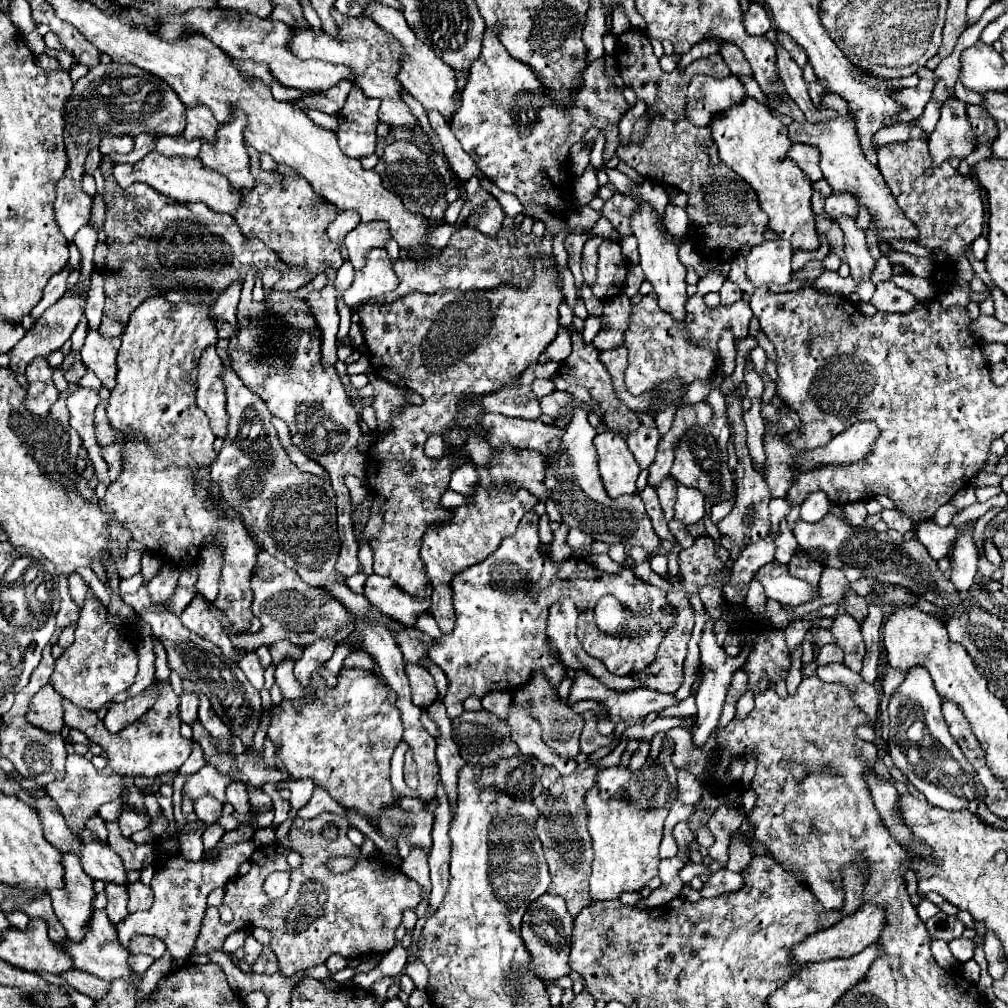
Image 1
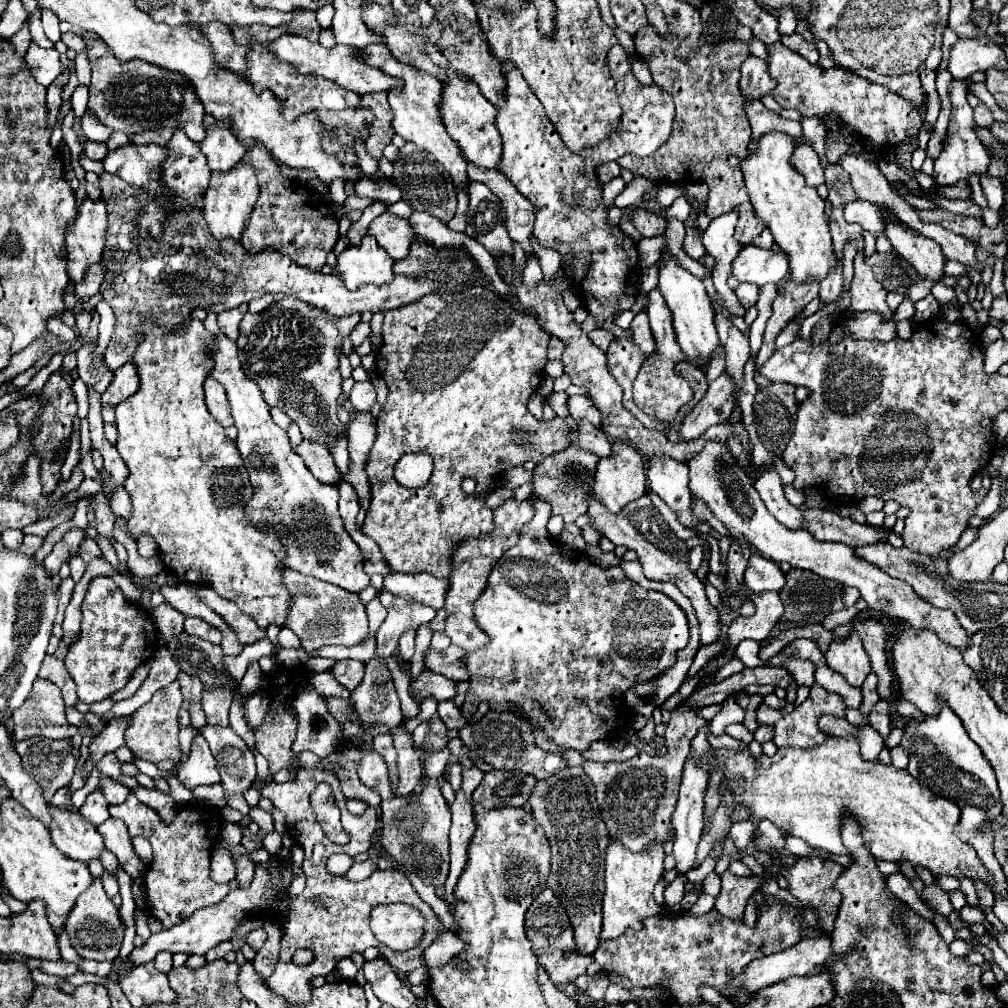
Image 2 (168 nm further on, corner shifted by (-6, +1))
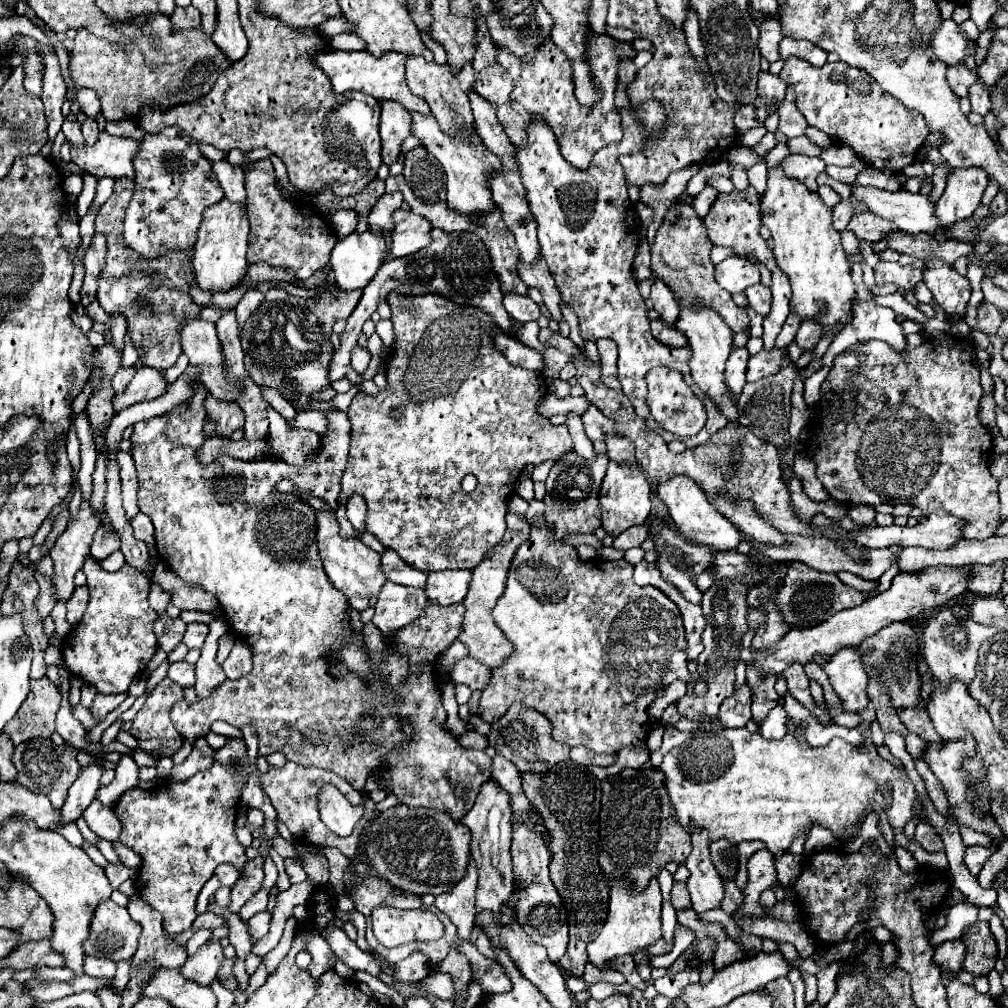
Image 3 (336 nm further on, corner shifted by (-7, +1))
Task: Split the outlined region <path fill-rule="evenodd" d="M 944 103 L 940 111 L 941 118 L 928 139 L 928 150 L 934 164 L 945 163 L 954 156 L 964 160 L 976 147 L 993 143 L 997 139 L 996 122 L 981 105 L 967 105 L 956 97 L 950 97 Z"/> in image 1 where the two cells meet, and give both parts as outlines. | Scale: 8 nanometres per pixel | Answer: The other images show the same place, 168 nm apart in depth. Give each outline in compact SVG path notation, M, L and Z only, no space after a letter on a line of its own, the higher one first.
M950 97L941 108L941 118L928 139L928 150L934 164L949 161L951 157L964 160L976 148L976 137L967 120L963 100Z
M968 105L966 115L976 137L976 147L993 143L997 139L998 128L996 122L981 105Z

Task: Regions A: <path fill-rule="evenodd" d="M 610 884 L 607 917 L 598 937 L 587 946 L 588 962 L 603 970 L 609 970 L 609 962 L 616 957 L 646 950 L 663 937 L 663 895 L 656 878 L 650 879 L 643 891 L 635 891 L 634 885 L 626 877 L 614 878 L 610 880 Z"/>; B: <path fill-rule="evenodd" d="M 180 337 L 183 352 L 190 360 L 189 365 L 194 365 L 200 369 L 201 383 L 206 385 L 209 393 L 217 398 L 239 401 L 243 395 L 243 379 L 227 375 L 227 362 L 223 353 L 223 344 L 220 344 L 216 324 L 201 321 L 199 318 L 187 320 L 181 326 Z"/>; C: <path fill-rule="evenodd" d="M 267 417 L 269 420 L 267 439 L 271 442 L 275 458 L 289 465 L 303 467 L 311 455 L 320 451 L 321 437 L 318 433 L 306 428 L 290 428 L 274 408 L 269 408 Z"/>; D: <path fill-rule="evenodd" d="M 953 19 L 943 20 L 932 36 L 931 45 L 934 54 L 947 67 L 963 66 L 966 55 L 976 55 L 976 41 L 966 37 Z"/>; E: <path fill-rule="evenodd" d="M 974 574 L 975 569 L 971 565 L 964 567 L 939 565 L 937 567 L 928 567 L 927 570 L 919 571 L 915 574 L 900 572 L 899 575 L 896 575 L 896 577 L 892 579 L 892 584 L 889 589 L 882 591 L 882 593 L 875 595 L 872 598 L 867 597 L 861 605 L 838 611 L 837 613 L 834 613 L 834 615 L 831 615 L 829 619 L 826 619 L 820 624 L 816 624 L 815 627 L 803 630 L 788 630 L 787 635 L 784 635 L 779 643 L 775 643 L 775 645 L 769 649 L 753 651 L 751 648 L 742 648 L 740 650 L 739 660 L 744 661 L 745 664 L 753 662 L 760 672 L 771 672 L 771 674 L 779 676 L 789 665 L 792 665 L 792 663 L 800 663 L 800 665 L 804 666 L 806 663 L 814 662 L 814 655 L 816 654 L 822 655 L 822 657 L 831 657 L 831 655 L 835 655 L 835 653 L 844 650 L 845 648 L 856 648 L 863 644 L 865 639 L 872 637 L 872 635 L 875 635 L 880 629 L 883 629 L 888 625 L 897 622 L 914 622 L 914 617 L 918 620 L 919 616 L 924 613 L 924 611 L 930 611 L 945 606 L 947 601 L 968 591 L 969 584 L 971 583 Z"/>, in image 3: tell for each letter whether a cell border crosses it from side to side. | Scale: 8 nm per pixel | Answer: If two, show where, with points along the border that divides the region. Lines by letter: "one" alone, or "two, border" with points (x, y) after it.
A: one
B: one
C: one
D: one
E: one

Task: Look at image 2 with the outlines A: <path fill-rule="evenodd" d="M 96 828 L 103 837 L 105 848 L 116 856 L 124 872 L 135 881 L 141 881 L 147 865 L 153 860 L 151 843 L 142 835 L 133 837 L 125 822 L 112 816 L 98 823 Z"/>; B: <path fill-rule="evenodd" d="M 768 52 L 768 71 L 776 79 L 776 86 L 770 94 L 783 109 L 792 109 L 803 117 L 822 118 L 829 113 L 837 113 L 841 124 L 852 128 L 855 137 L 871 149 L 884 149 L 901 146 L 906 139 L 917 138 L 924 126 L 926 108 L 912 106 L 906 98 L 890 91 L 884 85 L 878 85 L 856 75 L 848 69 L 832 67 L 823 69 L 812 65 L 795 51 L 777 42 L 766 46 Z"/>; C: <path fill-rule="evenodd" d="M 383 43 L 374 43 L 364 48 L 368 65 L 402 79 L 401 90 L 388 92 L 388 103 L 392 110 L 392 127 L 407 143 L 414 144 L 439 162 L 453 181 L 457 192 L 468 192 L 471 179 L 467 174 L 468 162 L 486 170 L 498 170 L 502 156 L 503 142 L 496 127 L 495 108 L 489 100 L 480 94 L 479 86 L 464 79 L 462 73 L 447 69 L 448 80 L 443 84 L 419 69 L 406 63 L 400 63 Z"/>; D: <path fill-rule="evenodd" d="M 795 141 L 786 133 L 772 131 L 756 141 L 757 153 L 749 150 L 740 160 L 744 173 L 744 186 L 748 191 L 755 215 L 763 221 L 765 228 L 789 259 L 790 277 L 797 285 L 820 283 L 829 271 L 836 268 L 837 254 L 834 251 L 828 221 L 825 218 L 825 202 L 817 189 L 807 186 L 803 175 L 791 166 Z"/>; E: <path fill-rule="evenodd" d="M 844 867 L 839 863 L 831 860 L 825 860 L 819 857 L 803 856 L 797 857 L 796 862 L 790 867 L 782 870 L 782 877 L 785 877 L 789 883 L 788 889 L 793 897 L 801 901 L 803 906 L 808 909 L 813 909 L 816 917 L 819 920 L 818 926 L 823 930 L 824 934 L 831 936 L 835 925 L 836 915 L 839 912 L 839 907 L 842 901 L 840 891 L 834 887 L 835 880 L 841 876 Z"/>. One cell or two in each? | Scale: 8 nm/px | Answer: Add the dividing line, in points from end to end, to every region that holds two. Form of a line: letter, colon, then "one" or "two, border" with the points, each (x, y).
A: two, border (132, 836), (130, 843), (134, 852), (146, 865)
B: one
C: two, border (444, 84), (438, 111), (446, 132), (458, 144), (468, 161)
D: one
E: one

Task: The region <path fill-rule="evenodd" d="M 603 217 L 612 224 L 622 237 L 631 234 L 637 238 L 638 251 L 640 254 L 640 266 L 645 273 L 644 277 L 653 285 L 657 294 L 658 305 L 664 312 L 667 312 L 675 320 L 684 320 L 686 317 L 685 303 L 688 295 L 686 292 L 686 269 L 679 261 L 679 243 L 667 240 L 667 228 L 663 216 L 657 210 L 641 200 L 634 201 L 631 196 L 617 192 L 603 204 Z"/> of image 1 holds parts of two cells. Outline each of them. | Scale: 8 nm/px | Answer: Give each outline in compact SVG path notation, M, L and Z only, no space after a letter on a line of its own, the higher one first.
M617 192L613 194L607 202L603 204L603 217L612 224L613 228L617 230L622 237L630 236L632 234L630 217L635 209L637 208L637 203L631 196L626 196Z
M641 200L635 201L637 208L631 214L630 225L632 235L637 238L638 251L640 254L640 266L645 273L644 277L653 285L655 294L657 294L658 305L664 312L667 312L675 320L684 320L686 317L685 303L688 295L686 292L686 269L679 261L678 245L679 243L667 240L667 228L663 216L657 213L657 210Z

